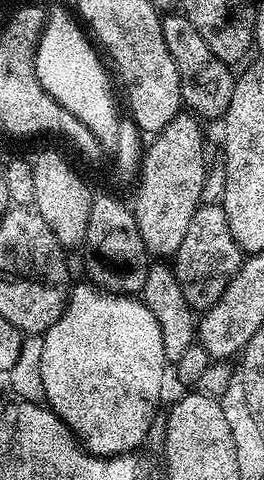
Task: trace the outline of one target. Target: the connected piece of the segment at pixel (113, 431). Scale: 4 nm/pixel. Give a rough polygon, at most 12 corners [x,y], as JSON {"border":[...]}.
{"border":[[74,286],[45,403],[91,455],[149,438],[167,362],[140,298]]}

